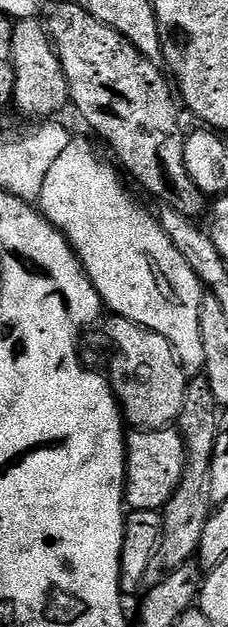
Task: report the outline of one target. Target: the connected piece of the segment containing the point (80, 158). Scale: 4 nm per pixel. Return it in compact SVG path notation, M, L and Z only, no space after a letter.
M71 140L68 148L60 152L48 177L44 179L44 188L36 200L37 209L68 240L68 244L77 254L86 274L92 280L96 292L102 297L103 307L111 315L127 318L137 326L156 332L168 340L179 364L187 375L201 375L205 368L203 341L200 336L200 306L204 295L202 281L188 268L188 260L176 252L176 244L168 240L164 228L153 213L149 214L128 191L122 187L118 174L110 166L105 166L94 155L94 150L86 142Z

